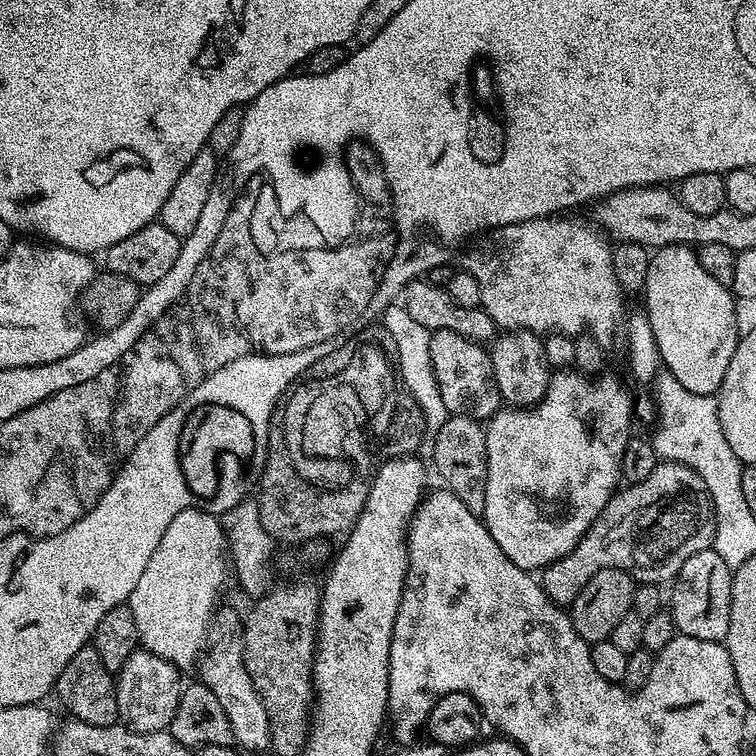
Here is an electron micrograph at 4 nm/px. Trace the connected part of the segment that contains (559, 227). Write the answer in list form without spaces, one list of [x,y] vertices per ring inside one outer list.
[[[540,217],[488,229],[463,249],[463,271],[478,282],[478,290],[482,293],[480,307],[501,329],[559,334],[569,338],[587,333],[596,340],[607,342],[616,332],[616,323],[624,316],[626,299],[624,288],[614,274],[612,248],[595,227],[587,228],[564,219],[568,218]]]

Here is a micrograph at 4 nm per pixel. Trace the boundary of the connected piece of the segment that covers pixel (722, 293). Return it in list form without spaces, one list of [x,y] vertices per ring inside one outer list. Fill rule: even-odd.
[[[671,244],[651,253],[643,296],[644,304],[648,307],[648,325],[652,327],[654,342],[660,351],[661,365],[694,394],[711,396],[719,393],[722,378],[726,378],[726,366],[730,366],[730,358],[734,358],[736,343],[740,341],[742,332],[742,328],[736,325],[738,304],[731,291],[724,288],[722,282],[714,282],[714,278],[702,270],[702,262],[698,262],[695,251],[689,245]]]

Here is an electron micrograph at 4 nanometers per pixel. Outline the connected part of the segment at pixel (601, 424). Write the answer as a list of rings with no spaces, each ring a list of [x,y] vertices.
[[[560,370],[548,381],[548,389],[538,403],[530,408],[514,408],[511,406],[501,407],[495,416],[487,421],[484,433],[486,434],[486,462],[488,473],[486,474],[486,510],[483,514],[483,521],[488,525],[488,533],[498,542],[498,546],[519,568],[525,570],[543,570],[549,564],[553,564],[558,558],[570,554],[574,546],[586,534],[586,530],[598,518],[601,510],[608,505],[610,498],[617,491],[621,483],[620,459],[622,450],[626,450],[626,442],[630,438],[628,432],[634,421],[634,396],[624,389],[624,384],[616,376],[601,374],[599,376],[585,376],[576,370]]]

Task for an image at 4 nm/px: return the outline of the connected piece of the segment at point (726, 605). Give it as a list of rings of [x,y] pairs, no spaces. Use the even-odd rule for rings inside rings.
[[[712,548],[702,550],[686,558],[686,566],[676,575],[672,588],[670,611],[681,636],[722,642],[726,630],[730,630],[730,586],[733,569],[722,562],[722,558]]]

